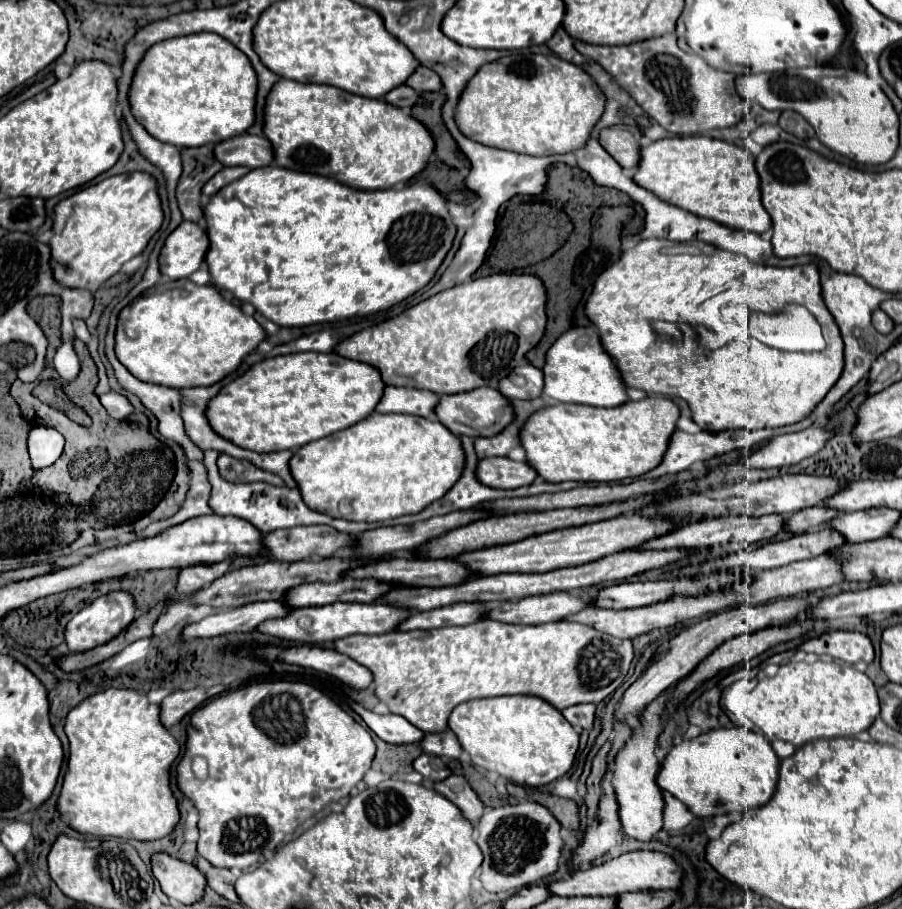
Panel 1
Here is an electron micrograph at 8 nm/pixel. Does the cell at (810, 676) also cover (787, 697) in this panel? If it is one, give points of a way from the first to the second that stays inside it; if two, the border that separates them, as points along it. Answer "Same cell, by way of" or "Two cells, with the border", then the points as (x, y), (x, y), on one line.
Same cell, by way of (791, 679)

